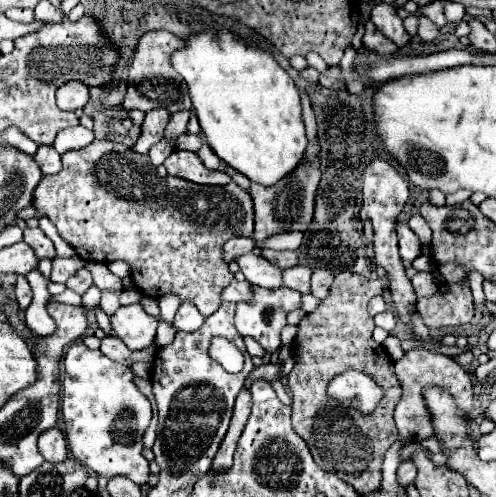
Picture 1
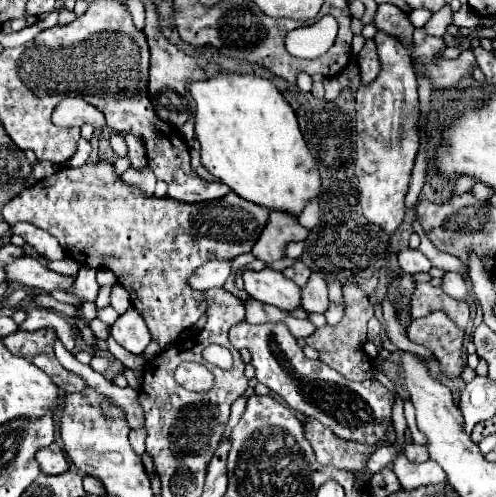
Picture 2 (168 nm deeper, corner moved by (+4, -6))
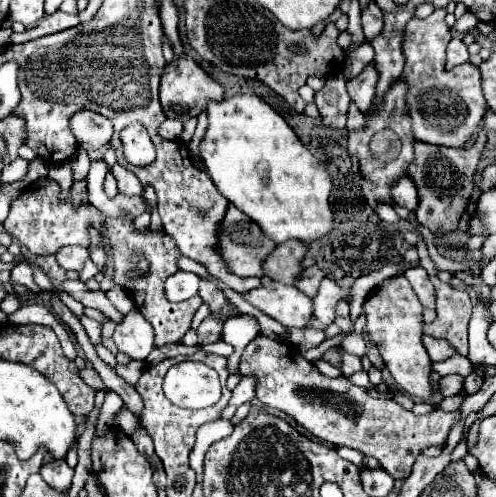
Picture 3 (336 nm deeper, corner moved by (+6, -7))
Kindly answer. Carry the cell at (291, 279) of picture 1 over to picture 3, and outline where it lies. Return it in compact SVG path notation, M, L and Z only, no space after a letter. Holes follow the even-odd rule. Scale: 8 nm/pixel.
M324 279L320 285L318 295L312 299L314 301L314 317L322 323L322 325L330 325L334 323L336 317L336 303L346 299L350 301L350 287L340 287L336 285L332 279Z

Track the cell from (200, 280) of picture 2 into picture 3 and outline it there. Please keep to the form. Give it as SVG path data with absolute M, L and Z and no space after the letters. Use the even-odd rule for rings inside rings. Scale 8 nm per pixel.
M176 271L174 275L170 275L164 283L164 291L166 291L166 299L178 303L178 301L186 301L190 297L194 297L198 293L198 275L196 273L184 273L184 271Z

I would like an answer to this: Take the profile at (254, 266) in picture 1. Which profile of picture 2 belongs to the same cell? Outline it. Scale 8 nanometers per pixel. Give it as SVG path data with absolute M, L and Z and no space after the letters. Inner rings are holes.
M264 268L260 272L246 270L242 274L246 292L264 304L272 304L280 310L294 310L300 306L300 288L288 280L282 272Z

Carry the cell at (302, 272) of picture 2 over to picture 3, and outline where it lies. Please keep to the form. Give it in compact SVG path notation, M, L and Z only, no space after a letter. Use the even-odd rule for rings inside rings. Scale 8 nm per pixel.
M314 265L314 267L310 267L310 269L306 269L304 273L302 273L302 277L298 279L298 283L296 283L296 287L302 291L302 293L306 293L308 297L314 297L316 293L318 293L318 287L320 287L320 281L324 279L324 271L318 267L318 265Z

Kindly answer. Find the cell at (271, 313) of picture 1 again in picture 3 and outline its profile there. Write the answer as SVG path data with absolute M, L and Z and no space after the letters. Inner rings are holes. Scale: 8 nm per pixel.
M258 335L242 353L240 373L258 379L256 397L286 415L290 415L310 435L334 447L350 447L364 455L376 457L380 467L394 479L406 479L412 471L416 455L428 445L444 445L452 423L462 419L460 411L444 413L442 409L430 415L414 415L402 409L396 401L374 399L366 389L352 385L346 377L330 379L322 375L316 365L294 353L288 345L276 343Z

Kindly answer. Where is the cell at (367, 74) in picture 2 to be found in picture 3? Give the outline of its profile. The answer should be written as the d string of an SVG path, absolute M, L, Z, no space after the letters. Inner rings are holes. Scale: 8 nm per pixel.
M368 65L358 77L354 77L346 85L348 95L356 103L360 113L366 113L370 109L372 99L374 99L374 91L376 91L376 83L378 83L378 71L374 69L374 65Z

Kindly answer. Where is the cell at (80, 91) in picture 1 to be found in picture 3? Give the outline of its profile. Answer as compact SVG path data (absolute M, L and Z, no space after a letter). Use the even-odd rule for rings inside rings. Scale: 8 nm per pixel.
M78 111L70 119L70 129L78 139L78 145L86 151L102 149L112 137L112 123L94 111Z

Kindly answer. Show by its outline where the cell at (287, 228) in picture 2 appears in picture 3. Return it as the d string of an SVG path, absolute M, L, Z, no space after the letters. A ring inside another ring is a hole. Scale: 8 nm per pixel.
M286 241L278 245L272 255L264 261L264 271L270 279L282 285L294 285L302 275L302 259L306 255L306 245L302 241Z

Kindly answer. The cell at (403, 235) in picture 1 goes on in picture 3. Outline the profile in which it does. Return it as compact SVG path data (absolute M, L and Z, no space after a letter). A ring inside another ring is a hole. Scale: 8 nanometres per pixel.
M412 267L412 269L408 269L404 273L404 277L410 281L412 289L416 291L422 307L424 309L434 309L434 303L436 303L436 299L434 299L434 285L432 285L428 273L424 271L424 267Z

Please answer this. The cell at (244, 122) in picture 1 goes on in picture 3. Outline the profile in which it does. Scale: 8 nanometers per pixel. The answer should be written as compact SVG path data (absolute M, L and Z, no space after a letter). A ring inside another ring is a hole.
M236 95L224 99L222 103L210 103L206 111L210 125L198 145L200 159L206 163L208 175L218 191L244 215L258 223L266 237L270 237L274 243L298 239L310 245L312 241L326 237L334 229L334 211L330 205L332 179L326 167L300 143L296 133L268 103L264 103L256 95Z

